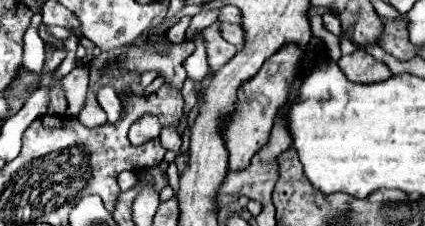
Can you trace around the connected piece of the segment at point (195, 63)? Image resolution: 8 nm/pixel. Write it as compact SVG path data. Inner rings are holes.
M202 31L194 33L192 39L194 43L194 53L184 61L184 69L188 71L188 77L196 81L196 91L200 89L200 81L206 77L208 73L208 61L206 61L206 43L204 43L204 35Z

